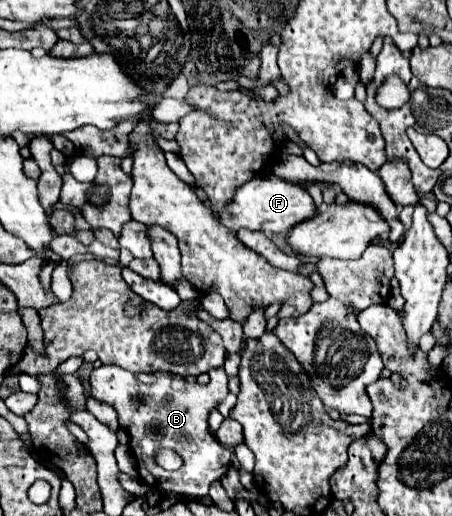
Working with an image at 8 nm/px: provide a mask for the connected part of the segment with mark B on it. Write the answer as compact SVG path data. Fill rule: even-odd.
M101 365L91 373L91 397L109 403L119 413L119 425L129 433L129 447L137 457L139 477L145 485L163 493L179 495L209 495L209 485L219 481L229 465L231 453L223 449L209 431L207 417L215 409L217 401L227 397L225 369L211 371L211 383L187 383L181 379L183 389L175 389L175 374L165 372L139 373L134 375L115 365ZM159 447L175 449L183 457L183 467L177 471L163 471L157 467L153 453Z

